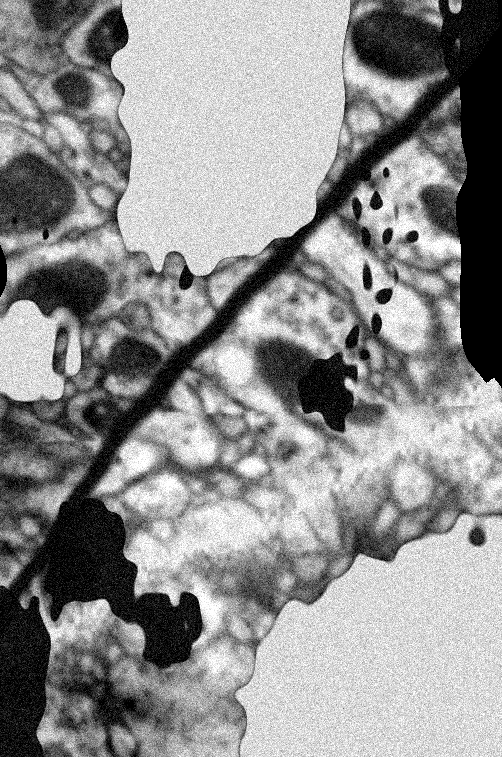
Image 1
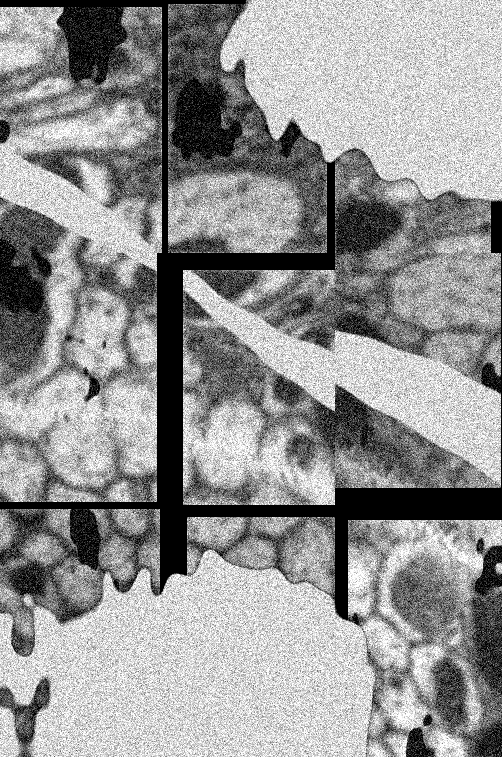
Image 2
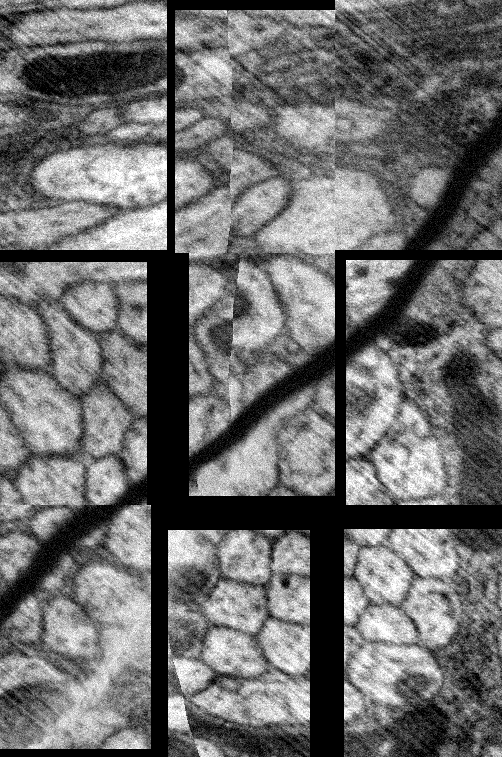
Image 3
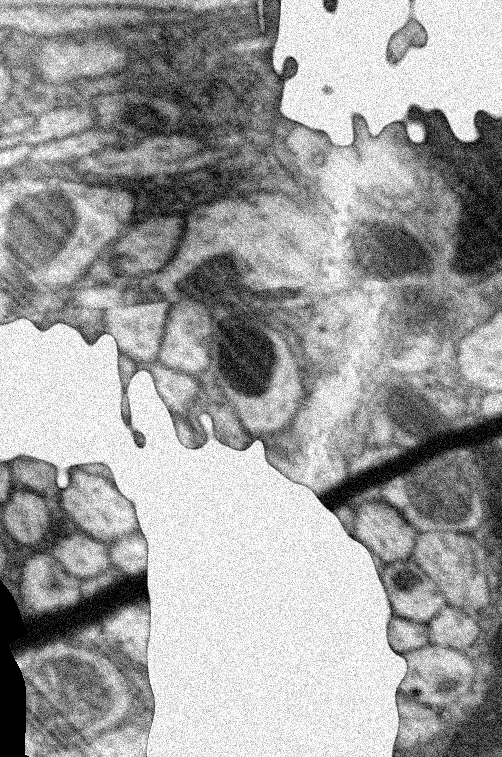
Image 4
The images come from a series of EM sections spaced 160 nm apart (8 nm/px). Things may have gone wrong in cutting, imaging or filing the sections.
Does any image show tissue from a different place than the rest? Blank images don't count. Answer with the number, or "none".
1

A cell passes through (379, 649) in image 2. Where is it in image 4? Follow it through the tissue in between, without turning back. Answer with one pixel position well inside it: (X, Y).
(380, 528)

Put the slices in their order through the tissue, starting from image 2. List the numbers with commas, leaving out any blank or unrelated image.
2, 4, 3

